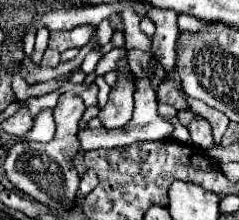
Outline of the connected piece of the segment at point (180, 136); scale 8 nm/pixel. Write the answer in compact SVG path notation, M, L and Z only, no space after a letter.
M163 117L163 119L175 123L175 133L171 135L173 141L183 143L183 145L191 145L191 135L189 135L189 129L185 125L181 125L176 117Z

